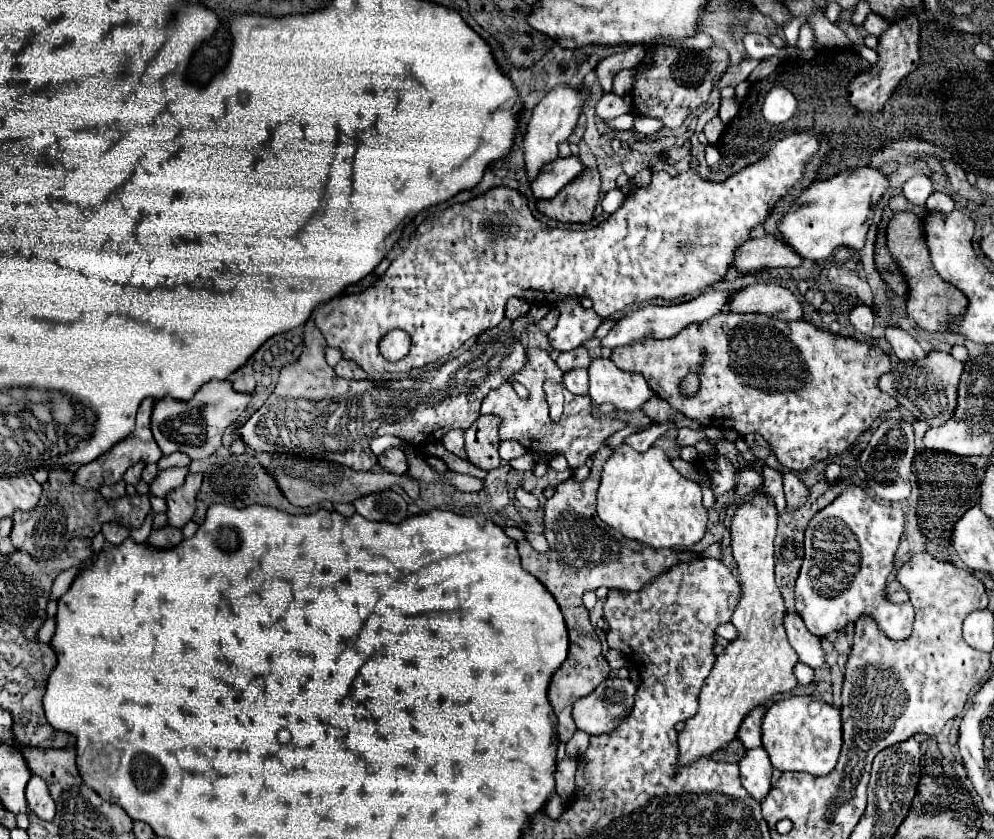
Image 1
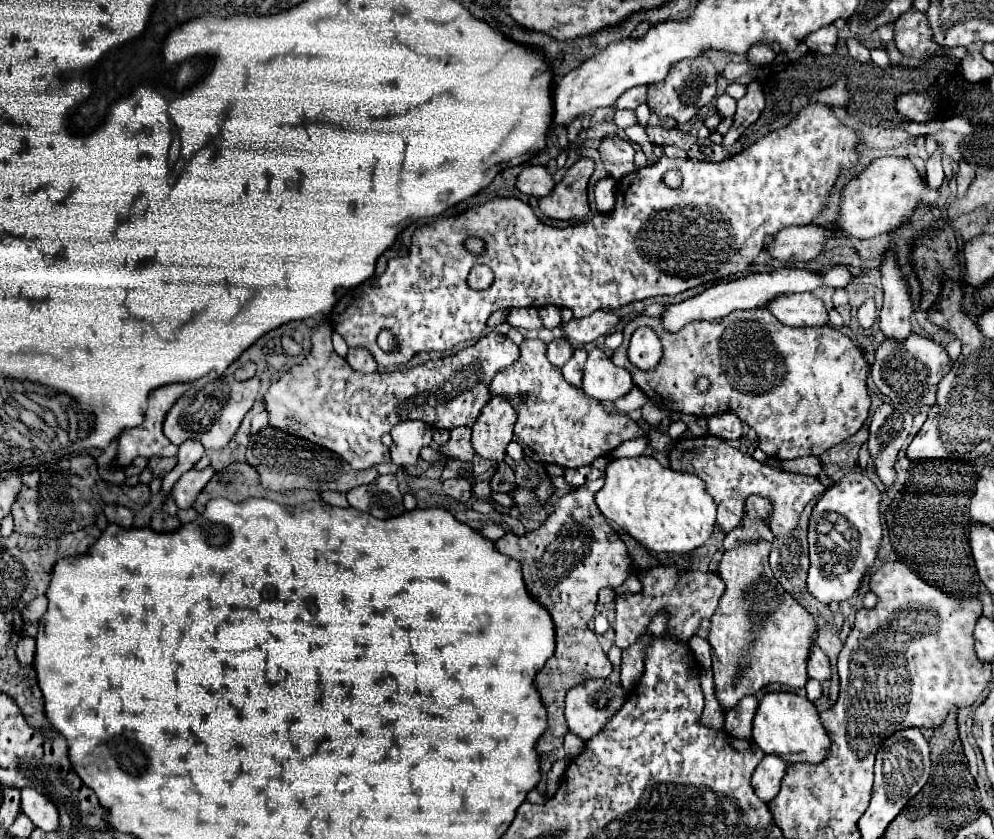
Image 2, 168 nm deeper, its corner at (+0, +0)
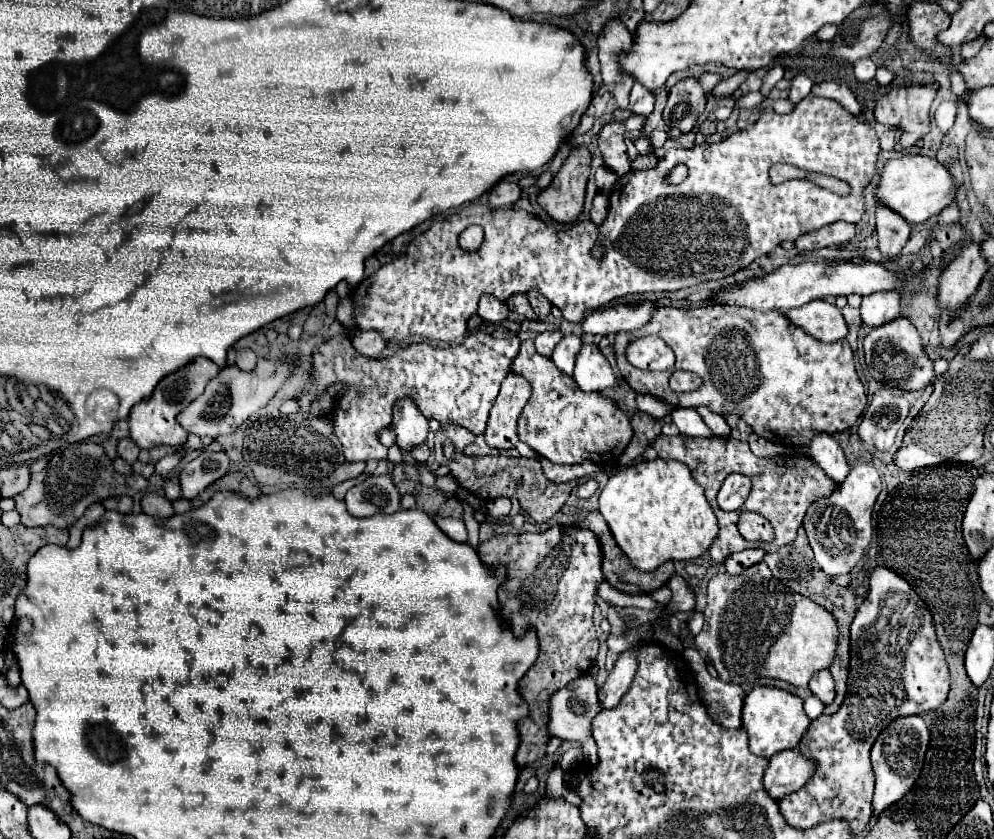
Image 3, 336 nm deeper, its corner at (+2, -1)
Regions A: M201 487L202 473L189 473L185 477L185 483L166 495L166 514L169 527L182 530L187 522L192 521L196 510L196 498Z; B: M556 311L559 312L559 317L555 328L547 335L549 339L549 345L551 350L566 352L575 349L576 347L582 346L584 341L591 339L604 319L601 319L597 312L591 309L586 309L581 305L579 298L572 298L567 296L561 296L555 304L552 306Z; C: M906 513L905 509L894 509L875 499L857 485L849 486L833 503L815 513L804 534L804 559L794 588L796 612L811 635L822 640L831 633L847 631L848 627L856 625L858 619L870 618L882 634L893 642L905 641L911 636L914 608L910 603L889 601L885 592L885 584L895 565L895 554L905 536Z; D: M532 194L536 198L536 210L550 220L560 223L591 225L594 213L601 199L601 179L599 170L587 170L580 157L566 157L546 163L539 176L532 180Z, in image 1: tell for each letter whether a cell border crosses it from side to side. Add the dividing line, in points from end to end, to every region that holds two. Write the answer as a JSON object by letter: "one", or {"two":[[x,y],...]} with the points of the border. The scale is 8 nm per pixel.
{"A":"one","B":"one","C":"one","D":{"two":[[586,170],[583,170],[571,180],[555,196],[544,199],[538,198],[536,200]]}}

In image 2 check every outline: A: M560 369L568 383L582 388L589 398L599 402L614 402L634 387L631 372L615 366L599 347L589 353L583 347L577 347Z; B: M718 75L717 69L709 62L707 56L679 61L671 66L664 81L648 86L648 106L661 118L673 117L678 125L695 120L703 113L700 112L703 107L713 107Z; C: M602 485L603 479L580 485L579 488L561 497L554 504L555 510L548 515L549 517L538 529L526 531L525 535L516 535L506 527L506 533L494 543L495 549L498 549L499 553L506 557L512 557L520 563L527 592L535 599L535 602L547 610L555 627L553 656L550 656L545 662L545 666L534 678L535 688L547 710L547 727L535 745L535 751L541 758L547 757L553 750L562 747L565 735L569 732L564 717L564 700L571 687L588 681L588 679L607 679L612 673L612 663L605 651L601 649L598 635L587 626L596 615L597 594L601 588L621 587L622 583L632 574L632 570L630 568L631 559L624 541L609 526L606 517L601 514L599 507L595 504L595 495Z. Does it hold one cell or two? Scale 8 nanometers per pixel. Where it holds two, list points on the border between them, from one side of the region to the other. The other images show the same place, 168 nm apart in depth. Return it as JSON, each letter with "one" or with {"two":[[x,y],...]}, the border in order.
{"A":{"two":[[588,353],[582,366],[581,387]]},"B":"one","C":"one"}

